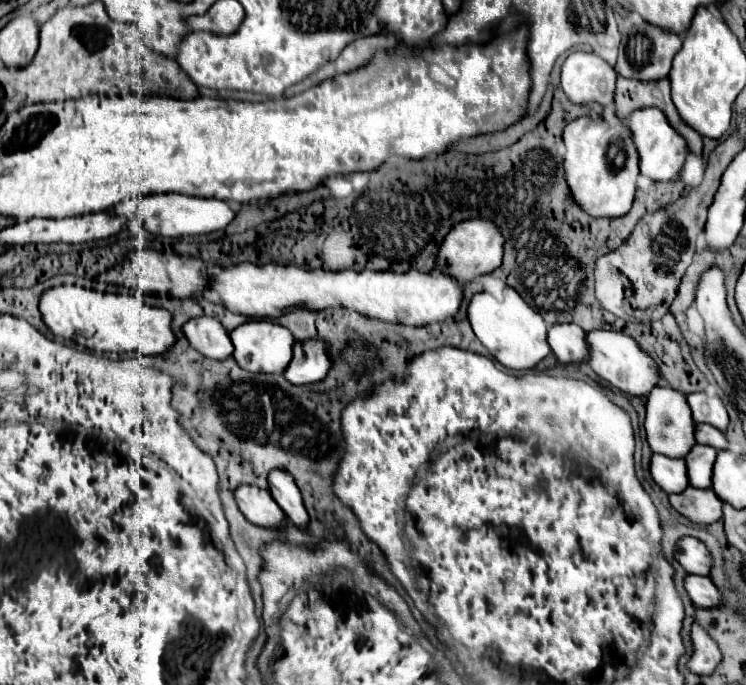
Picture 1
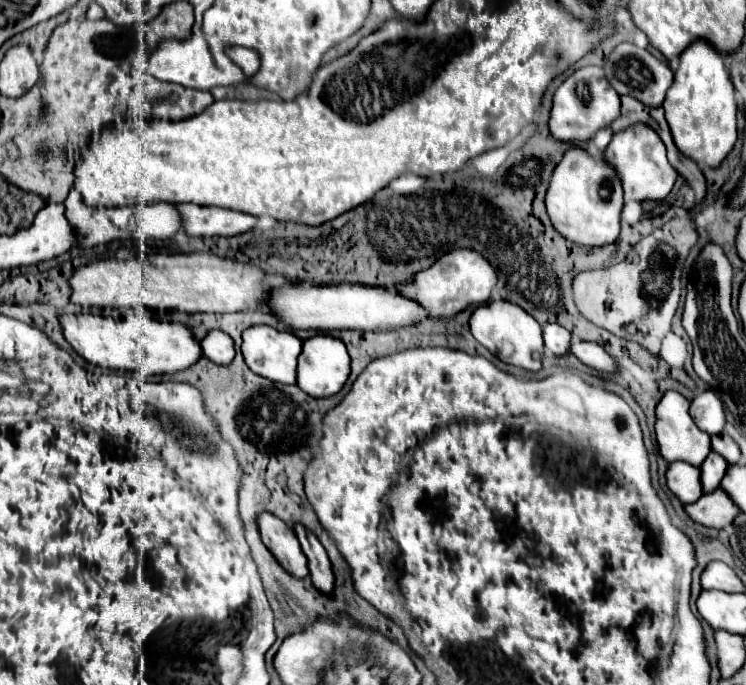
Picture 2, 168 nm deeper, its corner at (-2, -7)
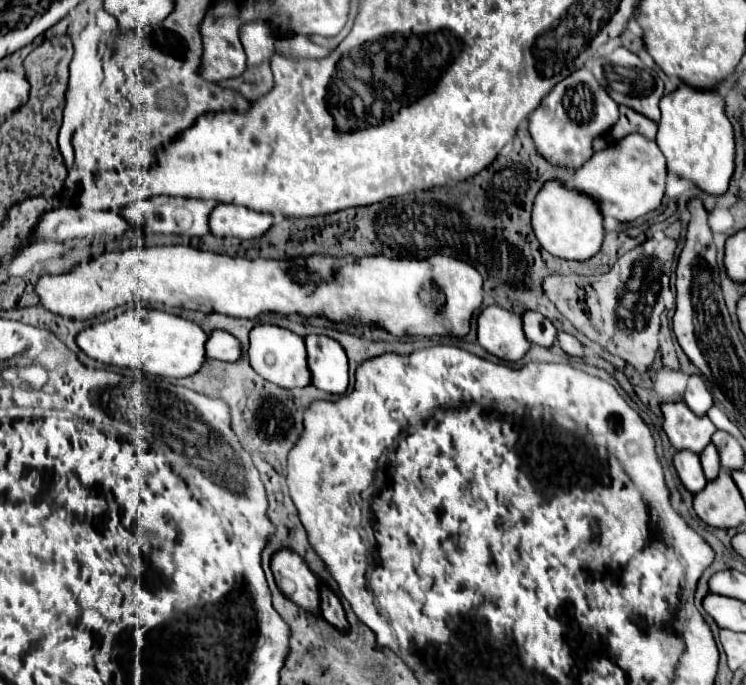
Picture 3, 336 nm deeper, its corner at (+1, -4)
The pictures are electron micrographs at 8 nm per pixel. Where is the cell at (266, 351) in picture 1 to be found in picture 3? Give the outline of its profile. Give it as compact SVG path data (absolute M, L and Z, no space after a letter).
M255 326L249 336L249 360L253 370L265 380L283 388L305 388L311 384L311 372L307 366L307 350L301 336L279 326Z

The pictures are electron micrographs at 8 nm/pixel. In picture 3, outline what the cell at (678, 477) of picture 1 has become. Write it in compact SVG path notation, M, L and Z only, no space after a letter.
M679 450L673 458L673 464L675 464L675 470L681 478L681 482L685 484L685 488L693 494L697 494L705 484L705 474L701 470L701 464L699 464L699 456L691 450Z

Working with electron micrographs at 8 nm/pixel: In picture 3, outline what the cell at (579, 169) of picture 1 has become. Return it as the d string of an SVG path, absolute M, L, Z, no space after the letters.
M547 182L541 194L537 194L531 226L541 248L553 254L555 258L563 258L563 260L589 260L599 252L601 242L605 238L603 218L601 214L597 214L597 206L593 206L589 198L581 198L581 194L573 194L573 190L569 190L561 182Z

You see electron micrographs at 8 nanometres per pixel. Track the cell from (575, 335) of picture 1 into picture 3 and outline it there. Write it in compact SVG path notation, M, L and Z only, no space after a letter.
M527 310L527 312L521 314L521 320L523 320L525 338L531 344L539 344L539 346L549 348L555 342L557 330L555 330L555 326L543 314L537 314L533 310Z

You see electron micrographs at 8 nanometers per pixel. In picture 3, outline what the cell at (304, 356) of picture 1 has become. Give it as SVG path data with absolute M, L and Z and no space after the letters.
M327 336L305 338L309 354L309 370L313 374L313 386L331 394L343 394L347 390L347 356L341 344Z

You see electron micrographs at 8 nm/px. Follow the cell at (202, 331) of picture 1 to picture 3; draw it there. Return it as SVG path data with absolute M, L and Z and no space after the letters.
M225 330L211 332L205 348L207 358L215 358L221 362L237 362L241 358L241 342Z

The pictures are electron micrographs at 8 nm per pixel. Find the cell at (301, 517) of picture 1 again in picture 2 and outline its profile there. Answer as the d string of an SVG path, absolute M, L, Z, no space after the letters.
M296 523L294 525L294 533L302 545L302 551L308 559L308 569L310 569L310 577L314 581L314 585L322 591L322 593L332 593L332 587L334 587L334 575L332 575L332 569L330 569L330 561L328 561L328 555L324 551L324 547L320 545L320 541L316 539L316 535Z

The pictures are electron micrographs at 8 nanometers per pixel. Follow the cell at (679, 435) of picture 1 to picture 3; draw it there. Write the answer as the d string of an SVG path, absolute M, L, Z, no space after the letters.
M669 402L661 406L663 430L675 450L701 452L715 434L715 426L707 416L695 416L685 402Z

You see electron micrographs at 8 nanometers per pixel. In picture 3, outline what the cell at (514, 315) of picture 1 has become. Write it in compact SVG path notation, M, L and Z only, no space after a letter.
M497 304L479 314L477 338L489 354L507 362L519 360L531 346L521 330L521 318Z

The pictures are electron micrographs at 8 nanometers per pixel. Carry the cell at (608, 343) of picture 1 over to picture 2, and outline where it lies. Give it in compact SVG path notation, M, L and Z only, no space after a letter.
M572 341L570 351L588 367L604 371L604 373L616 373L618 371L618 363L614 357L610 357L610 353L604 353L604 349L592 341Z

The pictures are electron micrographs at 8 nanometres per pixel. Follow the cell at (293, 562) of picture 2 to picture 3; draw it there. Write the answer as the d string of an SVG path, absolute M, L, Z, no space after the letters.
M281 550L273 556L271 570L279 590L299 608L303 608L311 616L321 614L321 596L319 596L319 580L307 568L299 554L291 550Z

